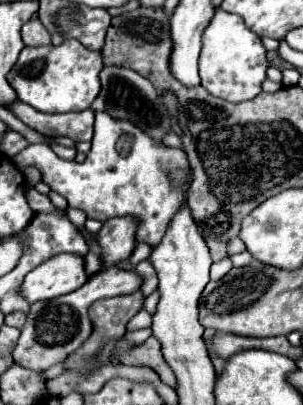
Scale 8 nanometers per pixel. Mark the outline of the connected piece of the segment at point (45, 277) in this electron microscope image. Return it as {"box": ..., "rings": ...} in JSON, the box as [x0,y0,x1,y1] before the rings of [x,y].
{"box":[20,254,88,304],"rings":[[[58,254],[34,270],[30,270],[20,286],[20,294],[28,304],[38,300],[52,300],[74,292],[88,280],[84,272],[84,258],[76,254]]]}

